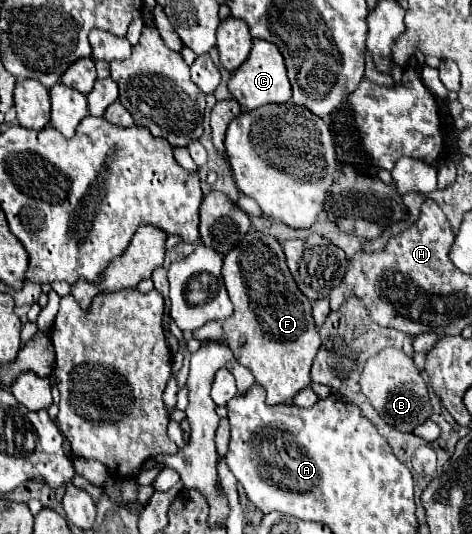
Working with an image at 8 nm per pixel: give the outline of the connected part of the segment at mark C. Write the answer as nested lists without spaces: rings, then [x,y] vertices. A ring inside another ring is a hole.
[[[254,39],[252,51],[242,67],[238,67],[232,73],[232,79],[228,81],[228,89],[234,95],[234,99],[242,105],[244,111],[258,109],[268,103],[290,103],[290,81],[286,79],[286,67],[284,59],[274,47],[274,43],[266,43],[264,39]]]

